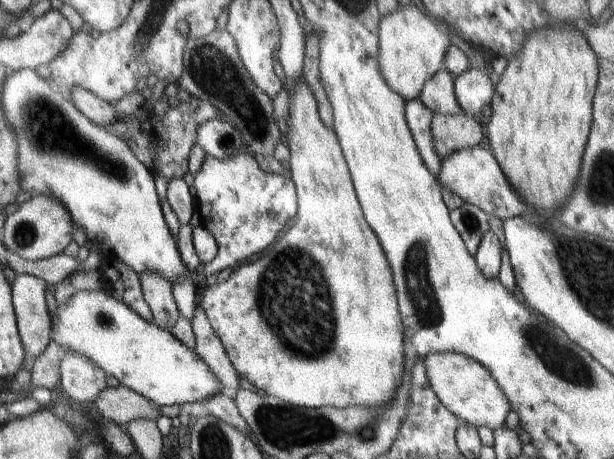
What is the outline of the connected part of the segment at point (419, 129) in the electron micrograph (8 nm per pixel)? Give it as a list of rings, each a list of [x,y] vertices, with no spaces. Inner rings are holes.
[[[419,98],[406,101],[405,120],[415,140],[417,150],[429,172],[437,177],[441,172],[441,160],[435,154],[433,142],[431,142],[431,120],[434,114],[421,102]]]

